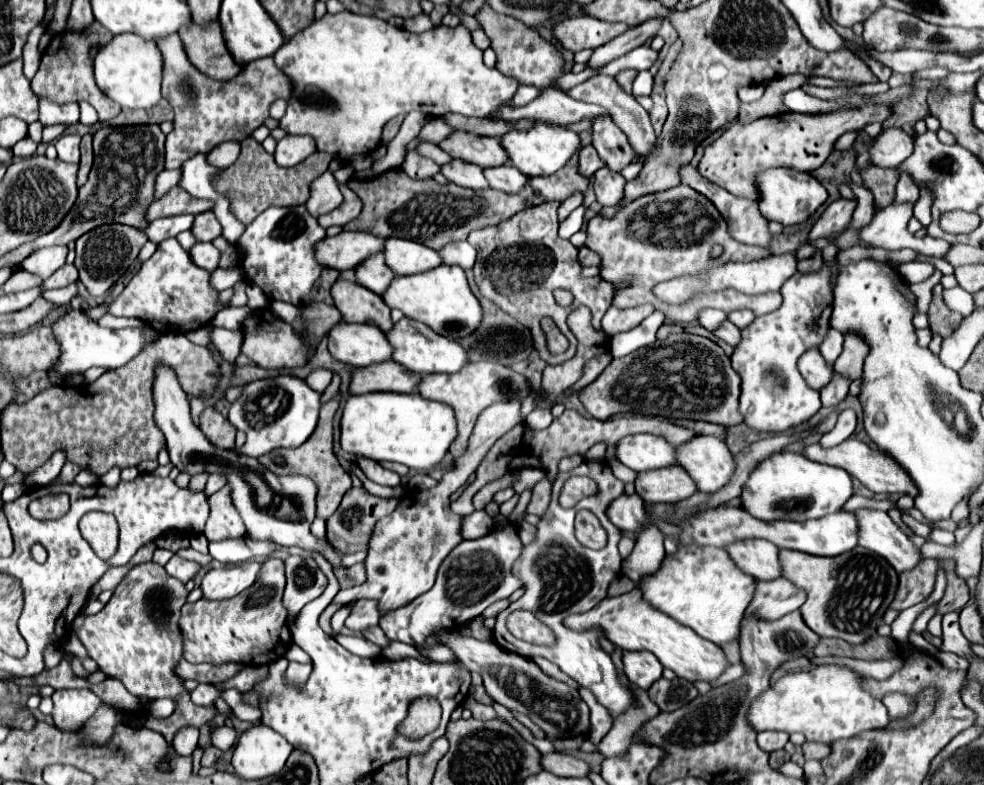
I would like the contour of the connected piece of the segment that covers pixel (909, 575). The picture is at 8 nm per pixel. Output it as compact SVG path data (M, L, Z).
M927 558L925 564L921 568L917 568L917 572L903 572L901 586L897 588L897 596L891 604L891 608L901 612L901 610L925 600L933 590L937 566L939 566L937 560Z

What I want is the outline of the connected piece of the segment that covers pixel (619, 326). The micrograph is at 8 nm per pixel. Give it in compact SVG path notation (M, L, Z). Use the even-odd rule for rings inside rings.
M651 304L645 306L635 306L635 308L615 308L611 306L607 314L603 316L603 328L605 330L631 330L637 324L641 324L649 314L653 312Z

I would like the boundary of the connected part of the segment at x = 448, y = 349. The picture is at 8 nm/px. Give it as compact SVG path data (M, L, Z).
M401 318L391 332L387 332L389 342L395 346L393 360L405 366L409 372L419 372L419 374L453 374L459 372L465 364L469 364L469 352L455 340L449 340L437 332L433 332L427 324L411 320L411 318Z

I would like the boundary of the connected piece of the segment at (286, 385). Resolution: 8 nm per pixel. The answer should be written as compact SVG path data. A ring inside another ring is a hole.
M277 376L247 384L245 392L231 404L229 422L247 434L247 442L241 446L241 452L261 456L275 448L301 446L313 434L313 428L319 422L319 410L319 392L311 390L301 378Z

